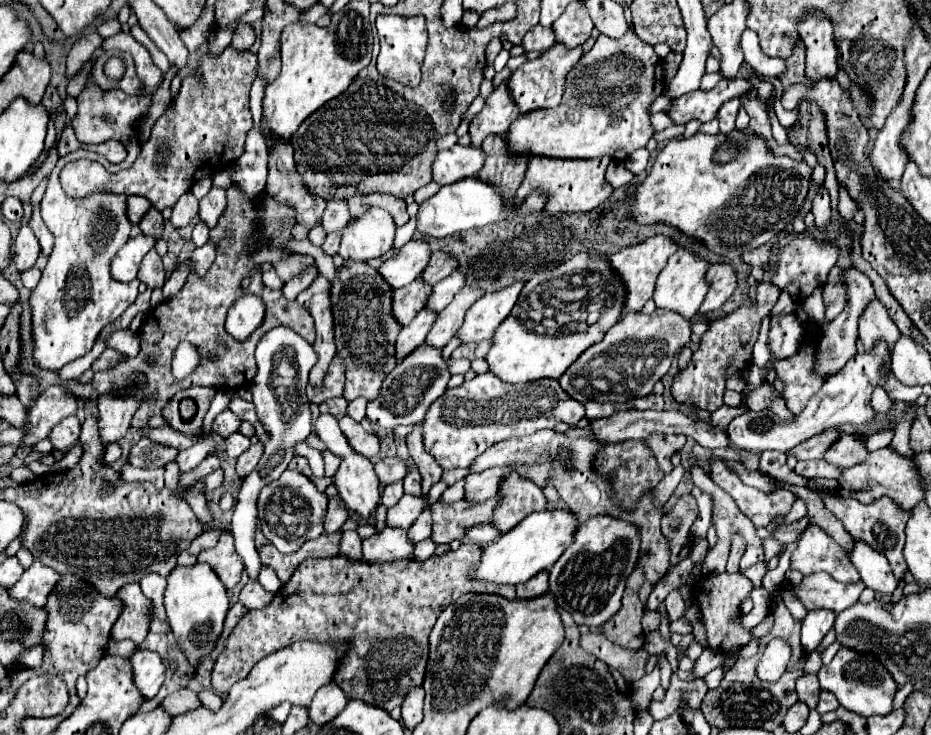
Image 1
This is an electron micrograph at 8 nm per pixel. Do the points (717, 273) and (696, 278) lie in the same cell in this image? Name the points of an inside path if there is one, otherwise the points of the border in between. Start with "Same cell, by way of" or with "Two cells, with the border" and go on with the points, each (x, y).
Two cells, with the border (699, 314), (700, 306), (709, 290), (706, 272), (708, 272), (708, 268), (711, 265)

